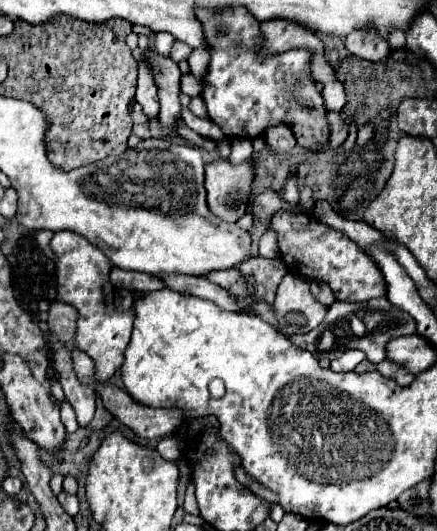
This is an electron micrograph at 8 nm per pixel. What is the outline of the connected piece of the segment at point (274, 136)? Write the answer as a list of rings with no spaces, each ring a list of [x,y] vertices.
[[[287,124],[271,126],[269,134],[265,136],[265,142],[267,142],[267,146],[271,146],[271,150],[281,152],[281,154],[291,152],[293,146],[297,144],[297,140],[293,138],[293,132],[291,132],[291,128]]]

